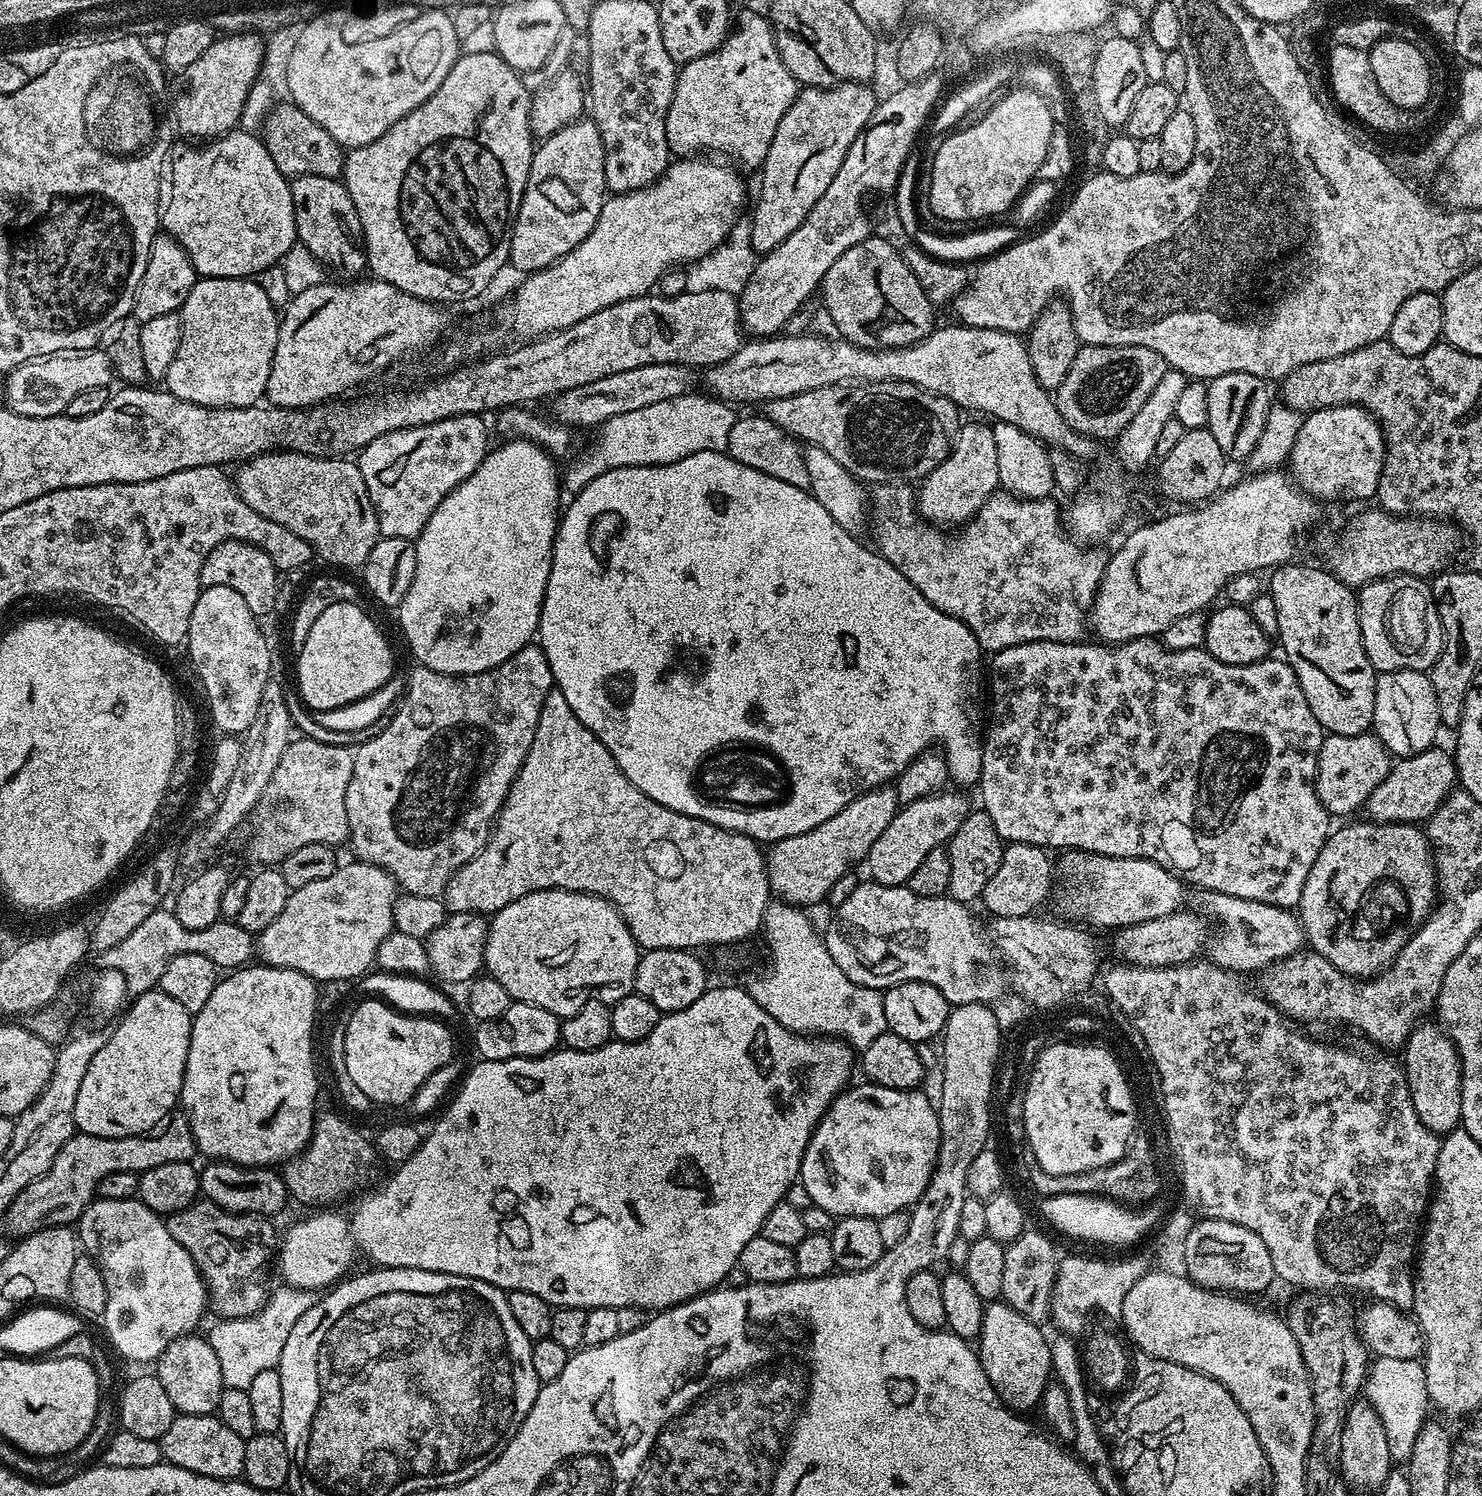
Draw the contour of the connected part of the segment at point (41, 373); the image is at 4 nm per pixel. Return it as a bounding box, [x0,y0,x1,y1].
[3,346,114,418]

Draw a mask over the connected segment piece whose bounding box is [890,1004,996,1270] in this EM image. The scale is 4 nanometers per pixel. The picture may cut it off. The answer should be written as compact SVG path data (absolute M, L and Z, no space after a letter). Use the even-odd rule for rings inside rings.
M962 1004L949 1011L946 1030L948 1032L948 1080L944 1087L944 1104L938 1108L940 1113L940 1145L938 1146L936 1169L932 1172L932 1181L926 1186L926 1190L911 1209L910 1215L912 1217L908 1220L908 1233L893 1248L892 1245L890 1248L891 1255L893 1252L894 1255L900 1256L902 1263L913 1264L911 1267L916 1270L931 1269L932 1263L939 1256L941 1259L942 1254L947 1253L950 1242L954 1242L954 1238L958 1235L958 1217L962 1214L962 1202L968 1192L970 1162L974 1162L974 1158L978 1158L978 1154L985 1151L990 1144L984 1139L984 1125L992 1063L996 1057L994 1014L985 1012L984 1006L975 1008Z

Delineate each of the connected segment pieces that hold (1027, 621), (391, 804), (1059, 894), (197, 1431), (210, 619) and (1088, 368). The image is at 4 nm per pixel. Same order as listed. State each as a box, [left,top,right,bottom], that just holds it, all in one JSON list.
[[870,482,1109,654],[346,643,553,898],[1054,850,1186,930],[160,1414,244,1480],[190,586,273,734],[1054,344,1165,442]]

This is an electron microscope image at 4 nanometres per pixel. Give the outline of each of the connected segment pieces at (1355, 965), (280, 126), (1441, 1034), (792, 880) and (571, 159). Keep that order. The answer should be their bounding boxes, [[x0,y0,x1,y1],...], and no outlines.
[[1298,822,1437,978],[262,100,345,178],[1402,1023,1461,1134],[767,787,898,906],[508,118,605,274]]

